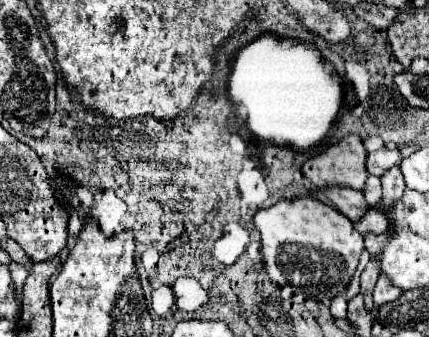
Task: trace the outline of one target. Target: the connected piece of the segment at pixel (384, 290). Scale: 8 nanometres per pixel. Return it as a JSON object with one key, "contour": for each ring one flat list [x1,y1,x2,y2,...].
{"contour":[[378,278,376,286,374,286,374,304,382,306,388,302,394,302,394,300,398,300,400,294,402,294,402,290,392,288,390,282,386,282,386,278]]}

